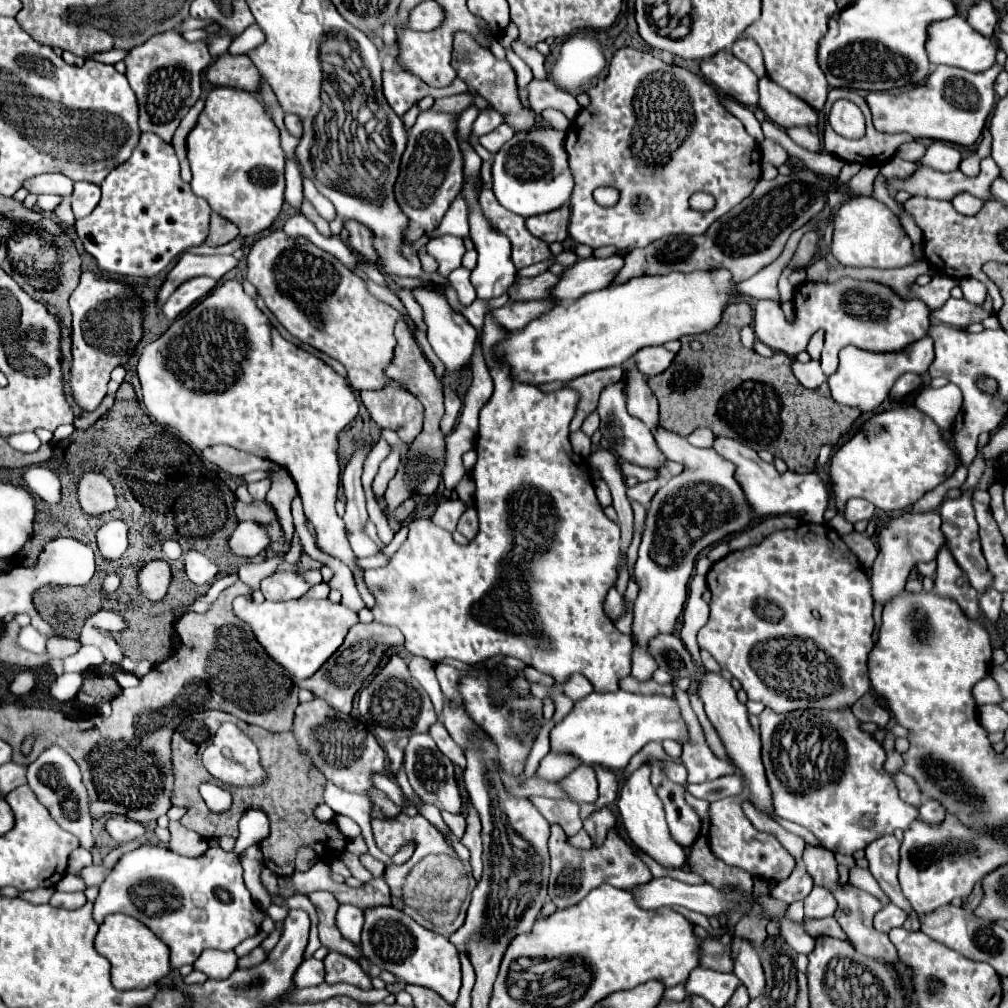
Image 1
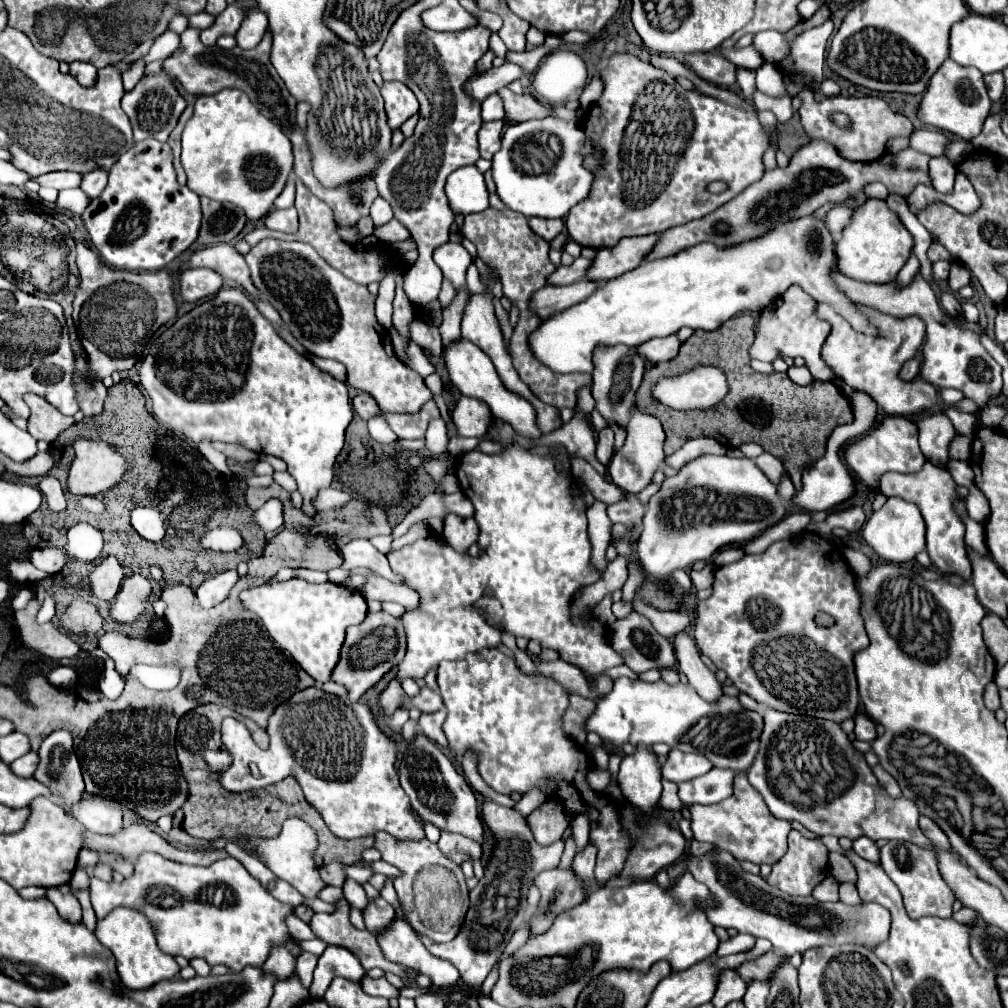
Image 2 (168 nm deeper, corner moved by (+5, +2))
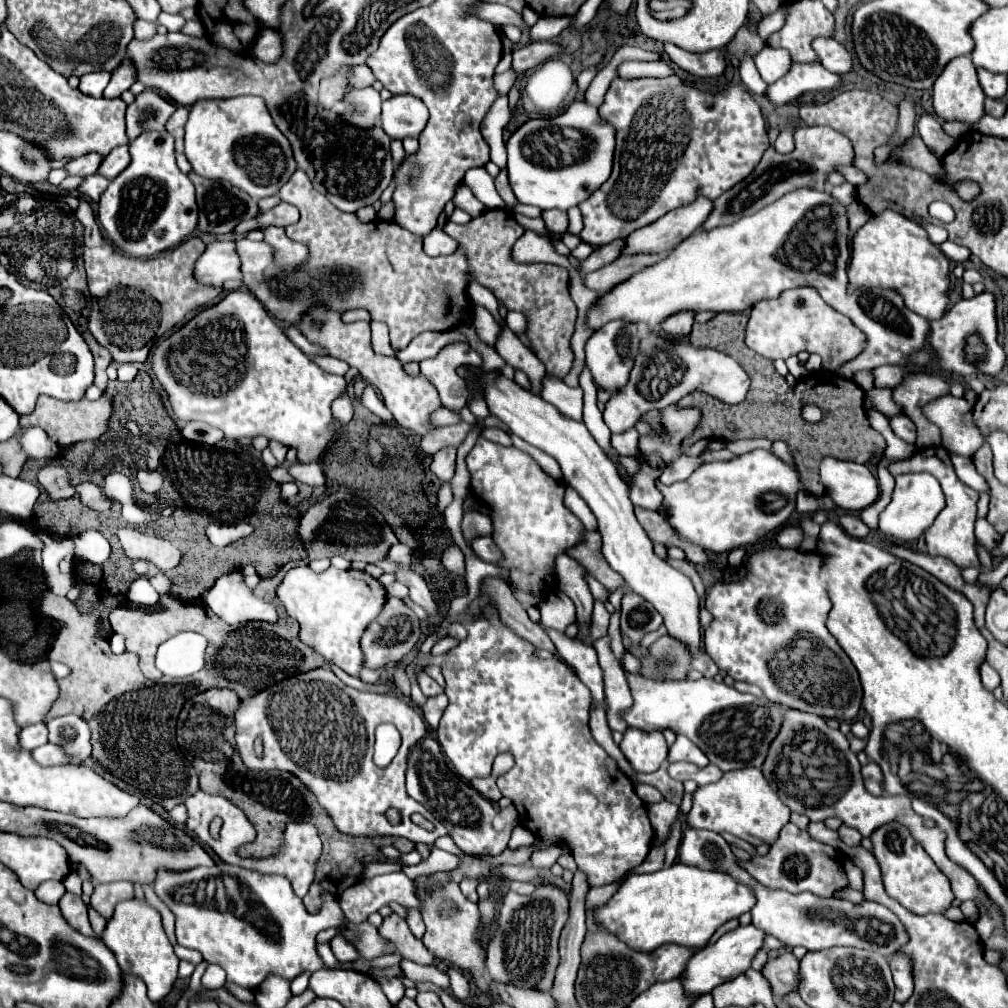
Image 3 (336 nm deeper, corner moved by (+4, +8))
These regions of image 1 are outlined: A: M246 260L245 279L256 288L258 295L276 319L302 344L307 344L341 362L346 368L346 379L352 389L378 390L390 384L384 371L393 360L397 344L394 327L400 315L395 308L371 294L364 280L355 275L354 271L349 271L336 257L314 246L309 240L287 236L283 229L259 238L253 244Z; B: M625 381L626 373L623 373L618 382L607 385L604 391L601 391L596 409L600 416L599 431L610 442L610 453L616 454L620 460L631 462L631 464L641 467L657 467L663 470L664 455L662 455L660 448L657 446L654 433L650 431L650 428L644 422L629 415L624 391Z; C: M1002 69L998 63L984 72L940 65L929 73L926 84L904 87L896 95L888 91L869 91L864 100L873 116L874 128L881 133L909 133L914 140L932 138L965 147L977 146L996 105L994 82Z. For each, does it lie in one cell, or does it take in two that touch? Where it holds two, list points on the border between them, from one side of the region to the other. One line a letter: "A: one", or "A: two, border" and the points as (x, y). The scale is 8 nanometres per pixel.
A: one
B: one
C: one

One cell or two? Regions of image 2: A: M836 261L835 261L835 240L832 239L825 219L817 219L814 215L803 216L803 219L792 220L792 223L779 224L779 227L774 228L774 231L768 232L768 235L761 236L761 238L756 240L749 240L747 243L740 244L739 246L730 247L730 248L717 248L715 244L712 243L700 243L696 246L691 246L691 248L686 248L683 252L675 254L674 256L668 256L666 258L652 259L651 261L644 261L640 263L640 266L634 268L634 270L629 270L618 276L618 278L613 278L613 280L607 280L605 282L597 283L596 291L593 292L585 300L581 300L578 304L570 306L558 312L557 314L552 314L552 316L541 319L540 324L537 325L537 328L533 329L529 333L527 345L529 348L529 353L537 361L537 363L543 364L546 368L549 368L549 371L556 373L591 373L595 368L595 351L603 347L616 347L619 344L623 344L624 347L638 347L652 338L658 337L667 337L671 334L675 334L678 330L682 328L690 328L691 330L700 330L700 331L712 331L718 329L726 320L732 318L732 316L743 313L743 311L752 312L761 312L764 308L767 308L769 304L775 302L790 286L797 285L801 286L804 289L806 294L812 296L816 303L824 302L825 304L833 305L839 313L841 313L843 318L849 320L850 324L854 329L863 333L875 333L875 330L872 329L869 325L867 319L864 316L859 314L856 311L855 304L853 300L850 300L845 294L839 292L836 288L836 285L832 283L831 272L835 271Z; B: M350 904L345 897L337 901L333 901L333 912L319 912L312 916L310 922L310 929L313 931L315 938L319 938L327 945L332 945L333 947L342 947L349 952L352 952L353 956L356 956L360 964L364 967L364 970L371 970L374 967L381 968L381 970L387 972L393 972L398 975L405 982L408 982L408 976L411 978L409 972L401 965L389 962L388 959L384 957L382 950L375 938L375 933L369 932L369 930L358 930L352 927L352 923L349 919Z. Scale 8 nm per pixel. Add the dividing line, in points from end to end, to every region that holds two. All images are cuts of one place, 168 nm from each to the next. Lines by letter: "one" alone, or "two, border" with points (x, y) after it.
A: one
B: one

